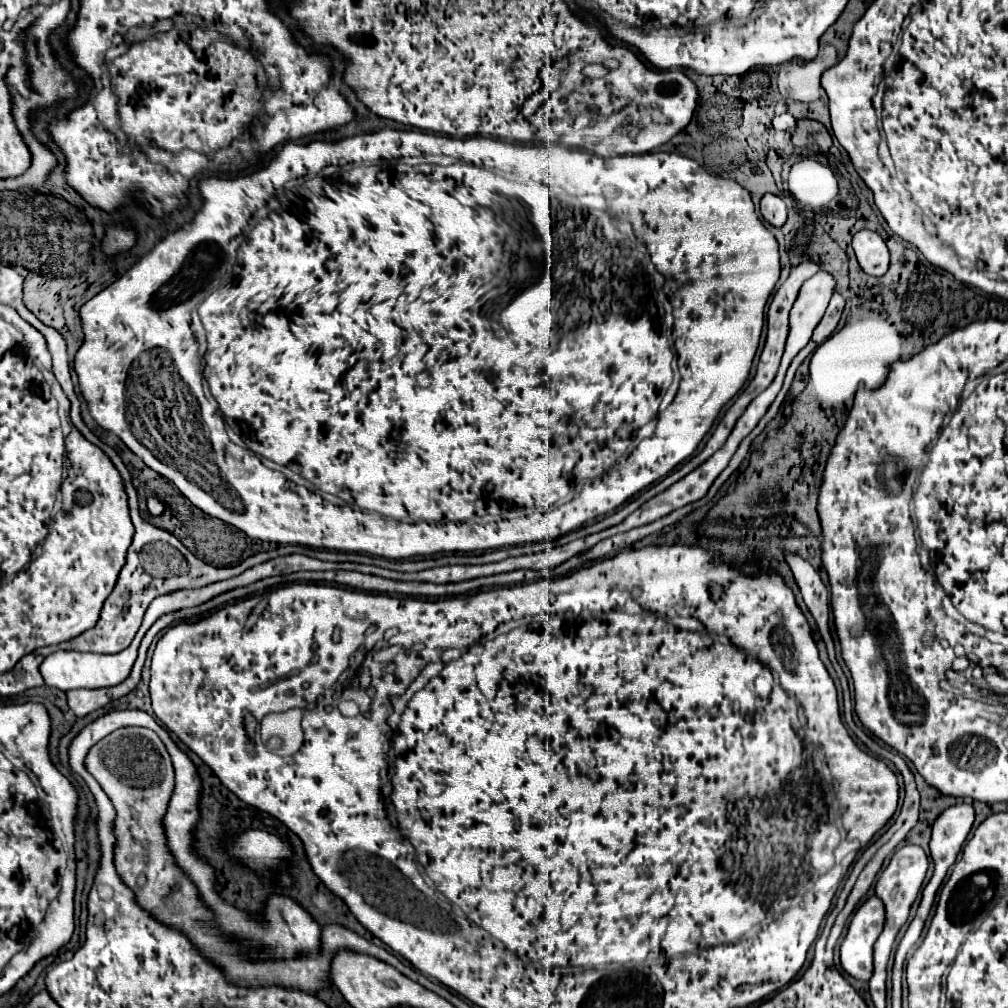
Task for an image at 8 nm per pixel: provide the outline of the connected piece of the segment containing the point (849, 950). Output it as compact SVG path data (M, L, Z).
M870 896L854 914L840 946L840 964L846 974L868 982L872 976L872 946L884 926L884 904Z

